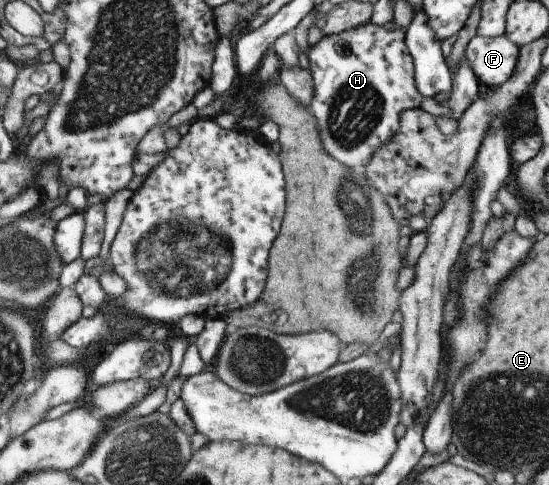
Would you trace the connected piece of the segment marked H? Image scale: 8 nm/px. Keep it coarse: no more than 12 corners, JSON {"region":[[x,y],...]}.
{"region":[[370,22],[307,59],[326,152],[362,169],[420,109],[407,29]]}

